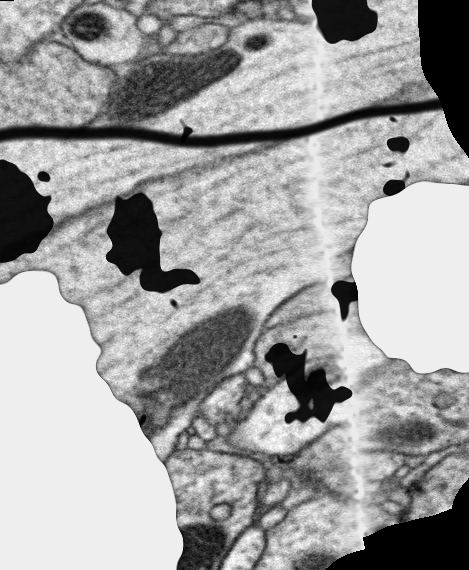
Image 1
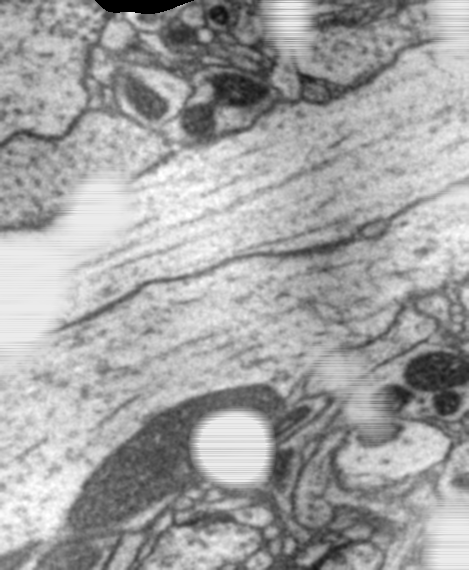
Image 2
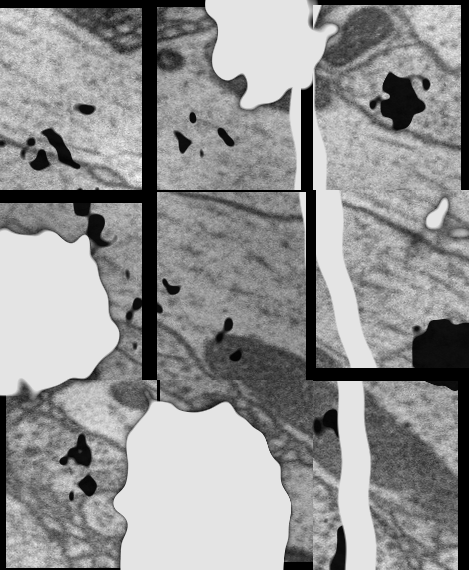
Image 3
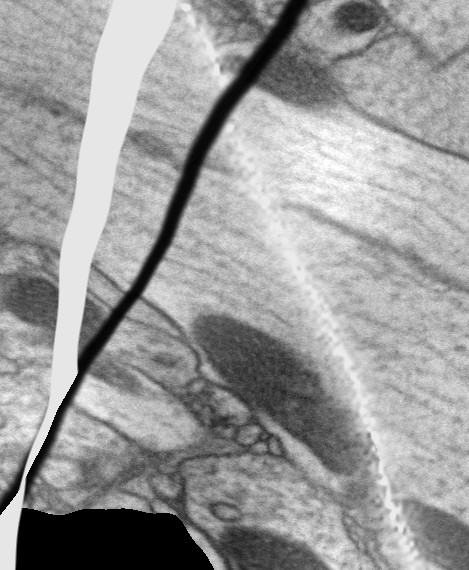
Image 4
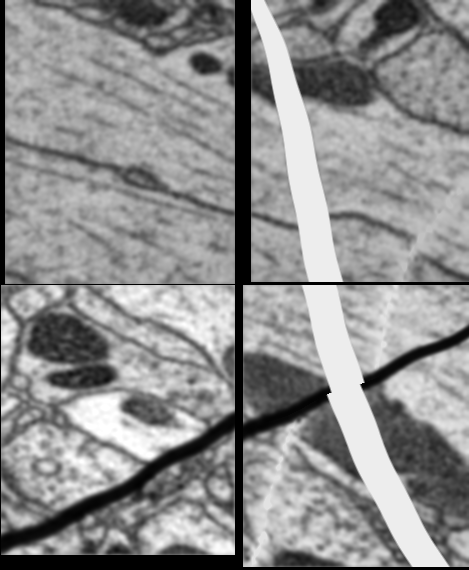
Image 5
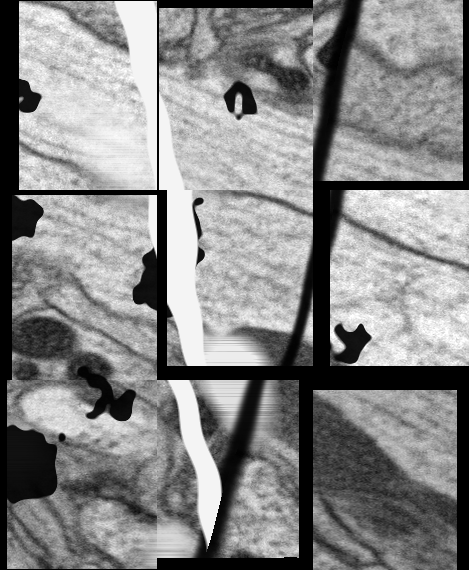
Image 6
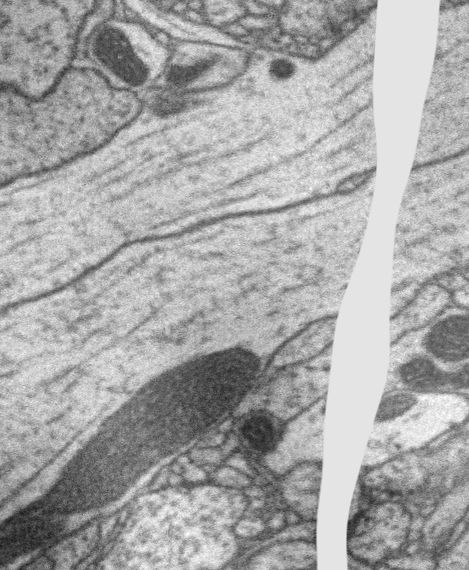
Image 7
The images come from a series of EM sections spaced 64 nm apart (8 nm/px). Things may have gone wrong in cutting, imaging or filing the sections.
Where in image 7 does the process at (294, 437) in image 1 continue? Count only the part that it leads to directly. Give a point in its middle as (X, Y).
(401, 422)

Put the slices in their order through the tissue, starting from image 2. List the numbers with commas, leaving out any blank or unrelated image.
2, 6, 7, 3, 5, 4, 1

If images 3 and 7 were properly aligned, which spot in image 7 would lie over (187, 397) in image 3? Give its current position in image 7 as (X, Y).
(281, 418)

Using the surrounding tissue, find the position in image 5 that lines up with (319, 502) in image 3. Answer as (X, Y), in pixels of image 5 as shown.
(333, 497)

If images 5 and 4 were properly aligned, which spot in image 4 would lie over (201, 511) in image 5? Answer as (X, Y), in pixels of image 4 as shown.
(145, 504)

